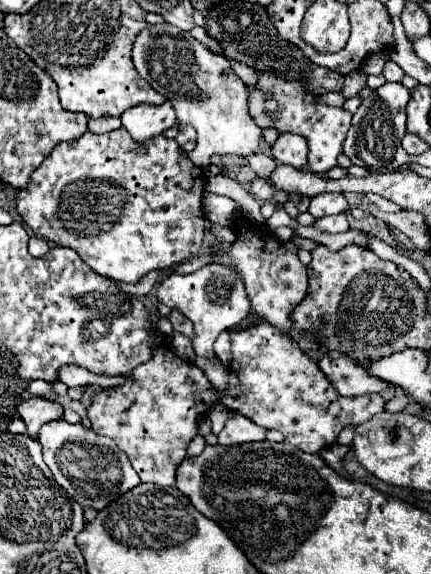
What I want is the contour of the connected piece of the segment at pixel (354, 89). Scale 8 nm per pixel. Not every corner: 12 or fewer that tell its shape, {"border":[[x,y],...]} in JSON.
{"border":[[362,69],[344,77],[344,97],[356,97],[366,85]]}

